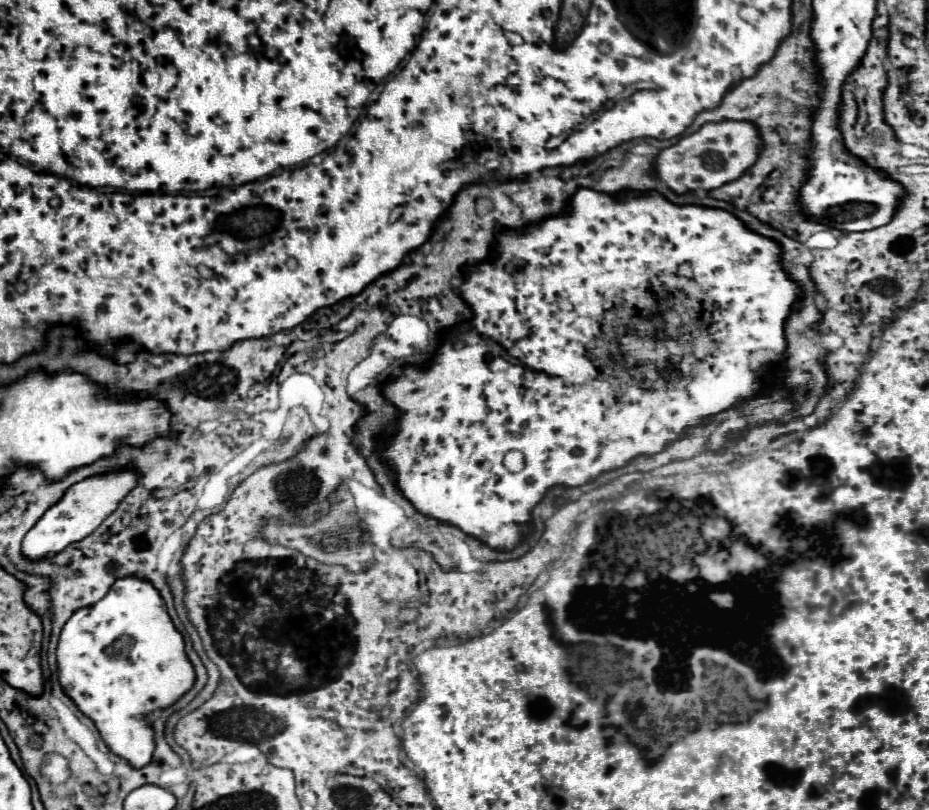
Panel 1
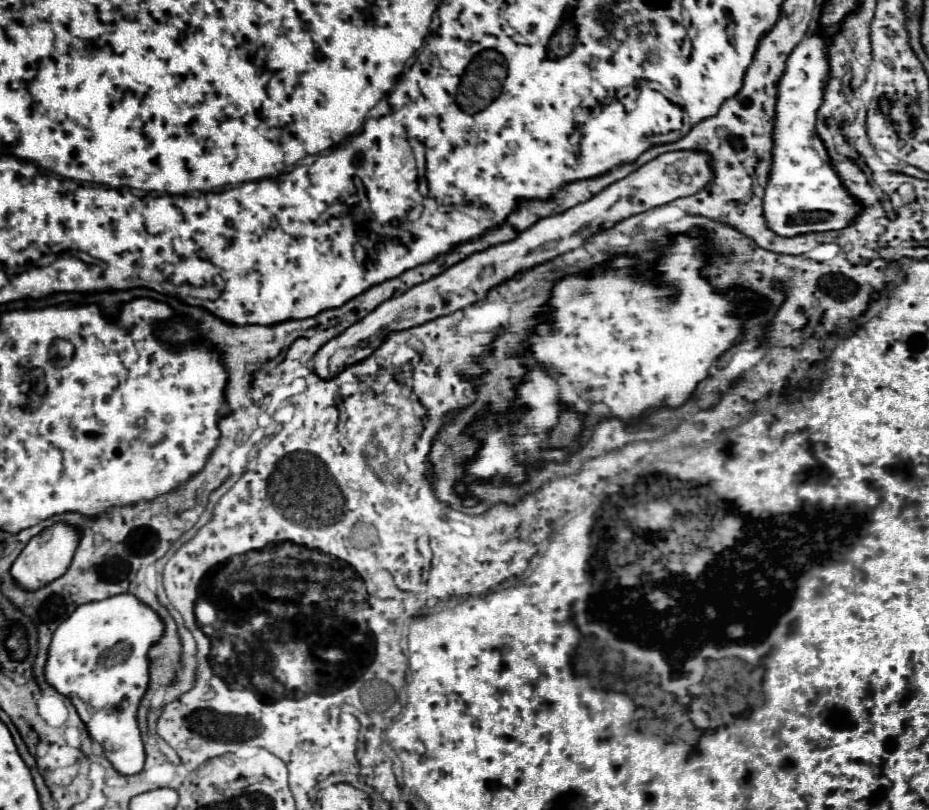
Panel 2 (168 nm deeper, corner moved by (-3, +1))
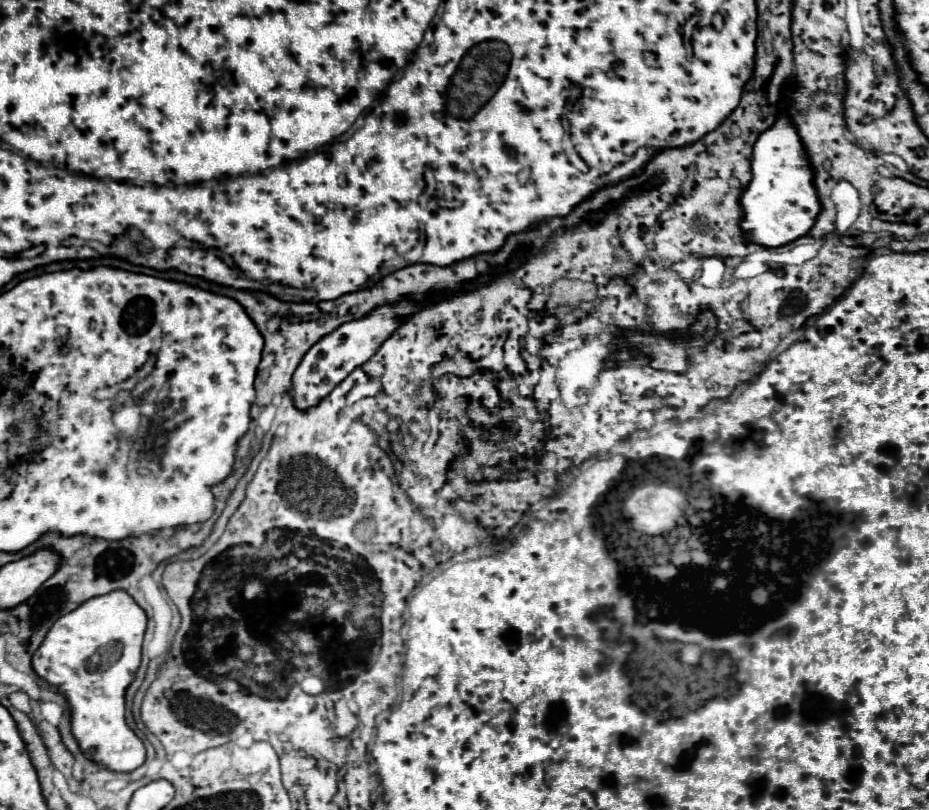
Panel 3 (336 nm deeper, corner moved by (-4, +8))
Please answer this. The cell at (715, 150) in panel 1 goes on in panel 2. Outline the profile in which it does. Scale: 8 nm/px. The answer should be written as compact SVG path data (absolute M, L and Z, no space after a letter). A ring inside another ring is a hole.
M691 149L691 151L669 151L663 153L649 163L641 165L637 171L629 173L625 179L609 185L599 193L599 197L593 197L591 201L585 201L565 213L551 215L539 219L531 229L523 231L517 239L489 247L481 253L469 255L465 261L459 261L457 265L445 269L443 273L435 275L431 281L419 283L411 287L407 293L401 293L397 297L391 297L391 301L385 301L375 309L375 313L369 313L365 319L357 321L349 329L345 329L339 337L331 339L327 345L319 349L315 355L315 373L319 377L335 377L335 373L343 371L343 367L353 365L355 361L361 361L363 357L369 357L383 337L389 331L395 329L409 329L427 321L433 321L443 315L451 315L453 311L471 307L473 303L485 299L487 291L501 281L513 277L517 271L529 269L537 263L543 263L547 259L553 259L561 253L573 251L583 245L583 241L593 235L599 227L611 227L617 221L637 215L641 211L671 203L679 197L691 197L699 191L703 191L711 181L715 179L715 169L711 163L711 155L707 151Z

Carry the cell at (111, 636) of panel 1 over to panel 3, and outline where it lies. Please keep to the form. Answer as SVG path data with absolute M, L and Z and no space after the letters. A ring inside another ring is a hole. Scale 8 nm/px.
M114 590L112 594L90 598L76 610L60 616L32 656L34 672L42 680L46 680L52 686L52 690L60 692L68 700L72 734L84 756L112 772L132 772L140 768L146 758L142 740L128 728L124 718L126 712L124 692L140 666L140 644L144 638L144 630L146 630L144 610L136 602L132 602L132 598L124 594L124 590Z

